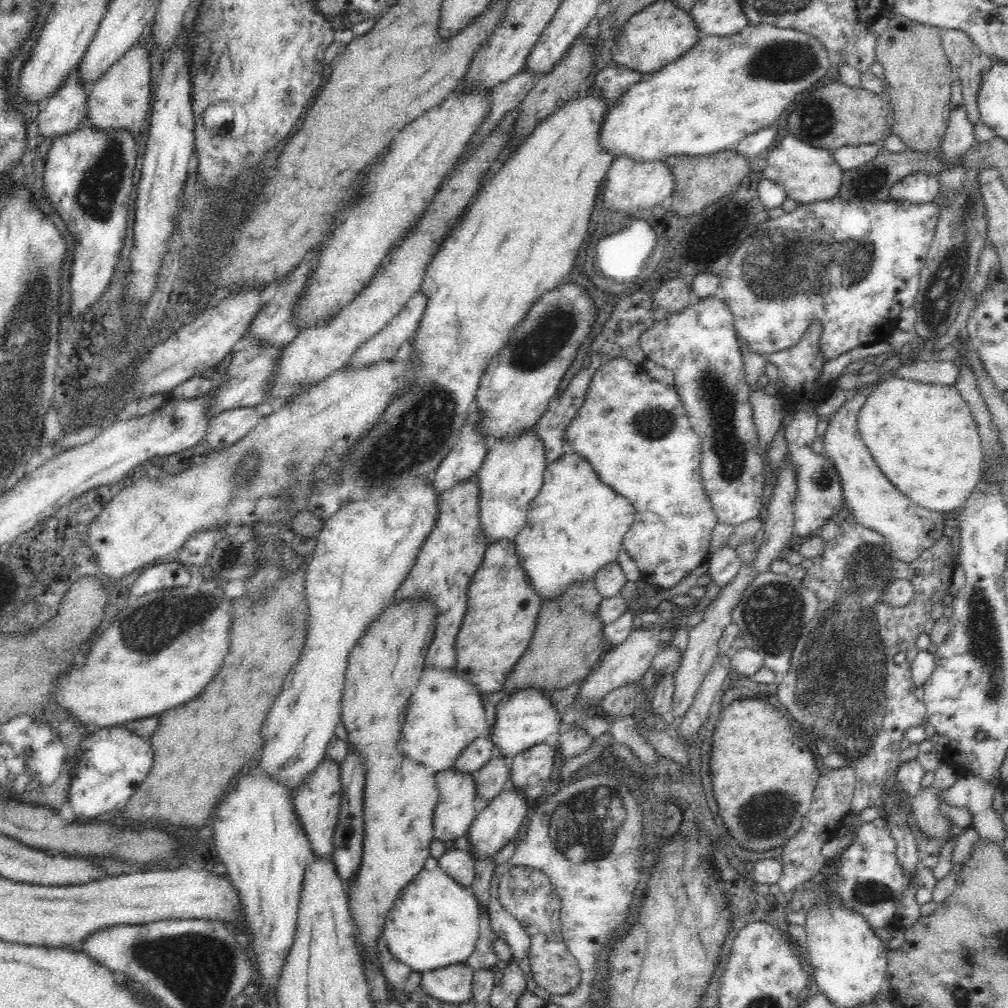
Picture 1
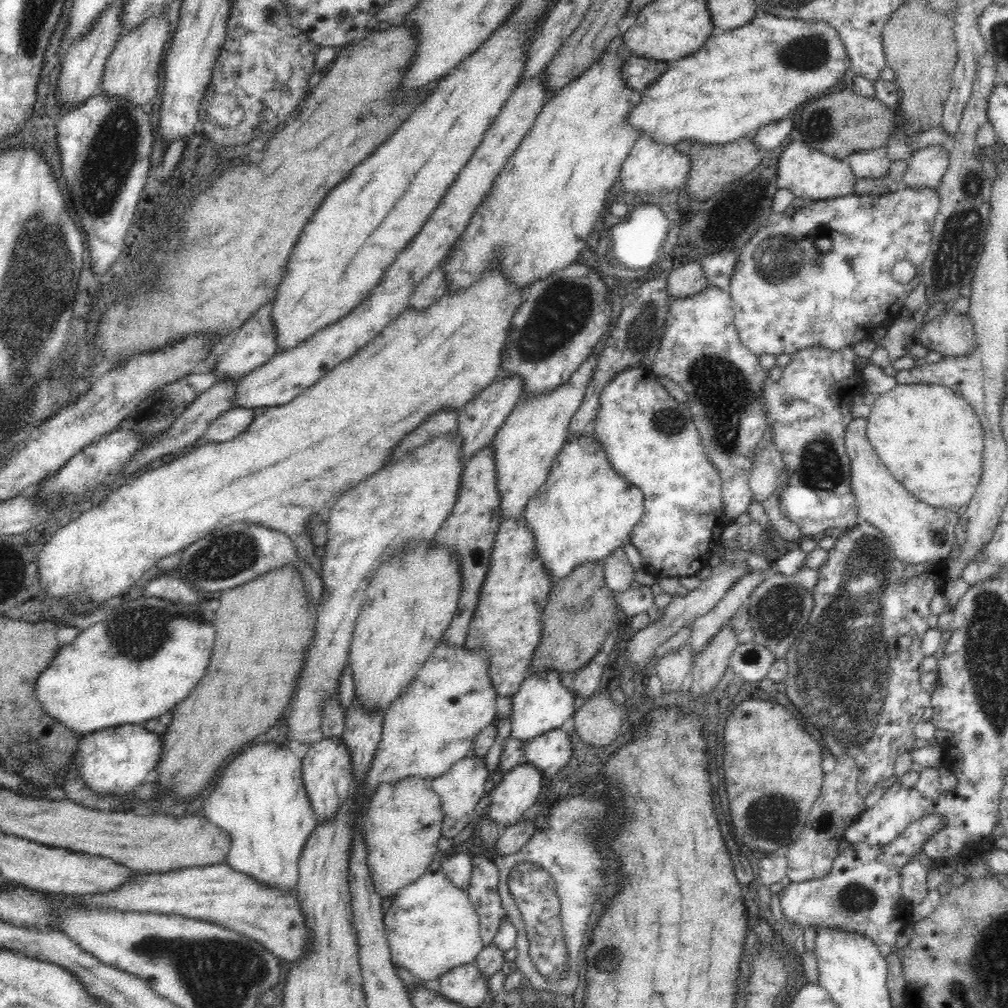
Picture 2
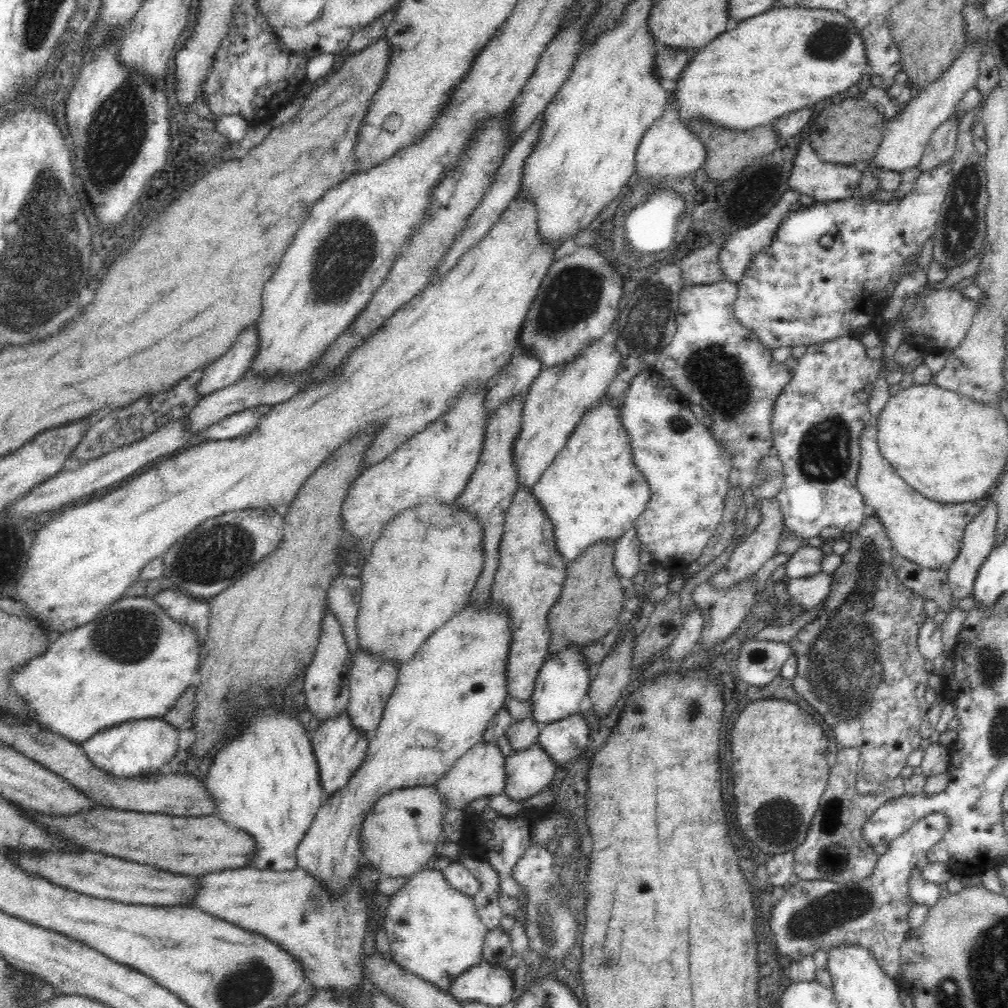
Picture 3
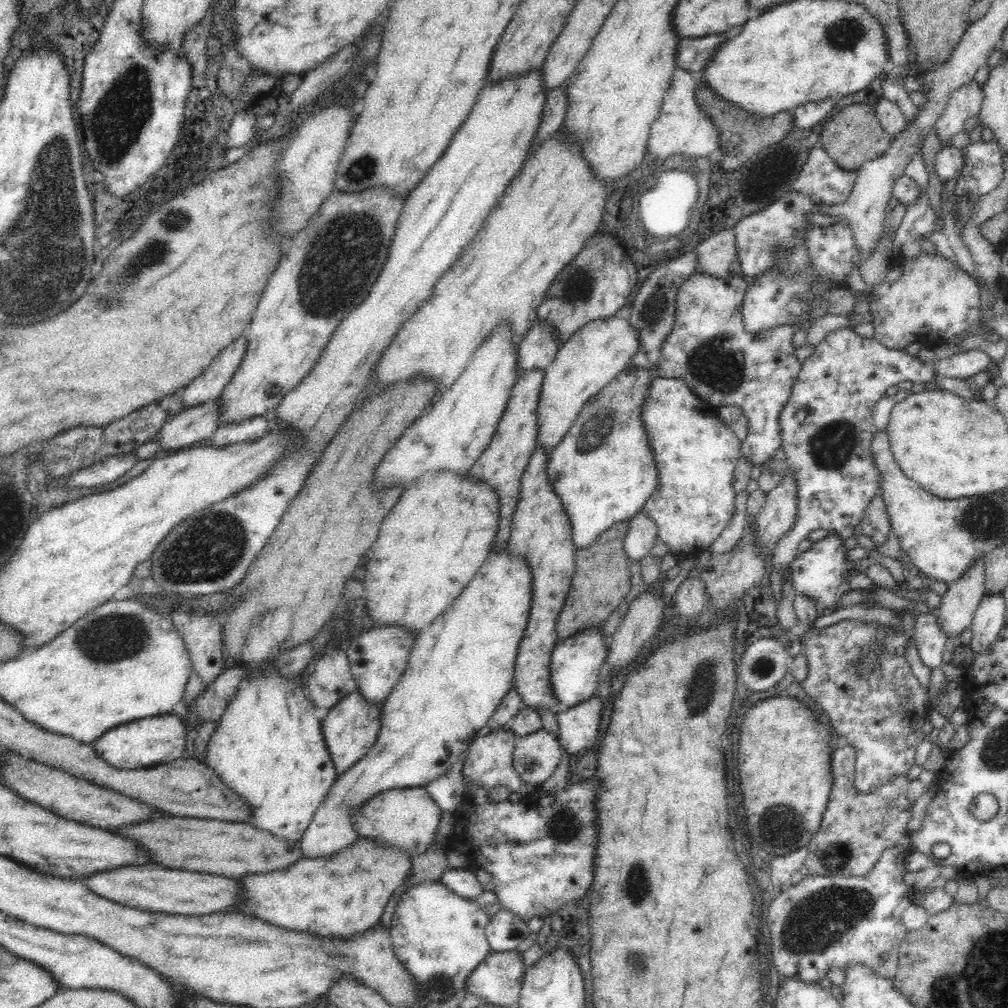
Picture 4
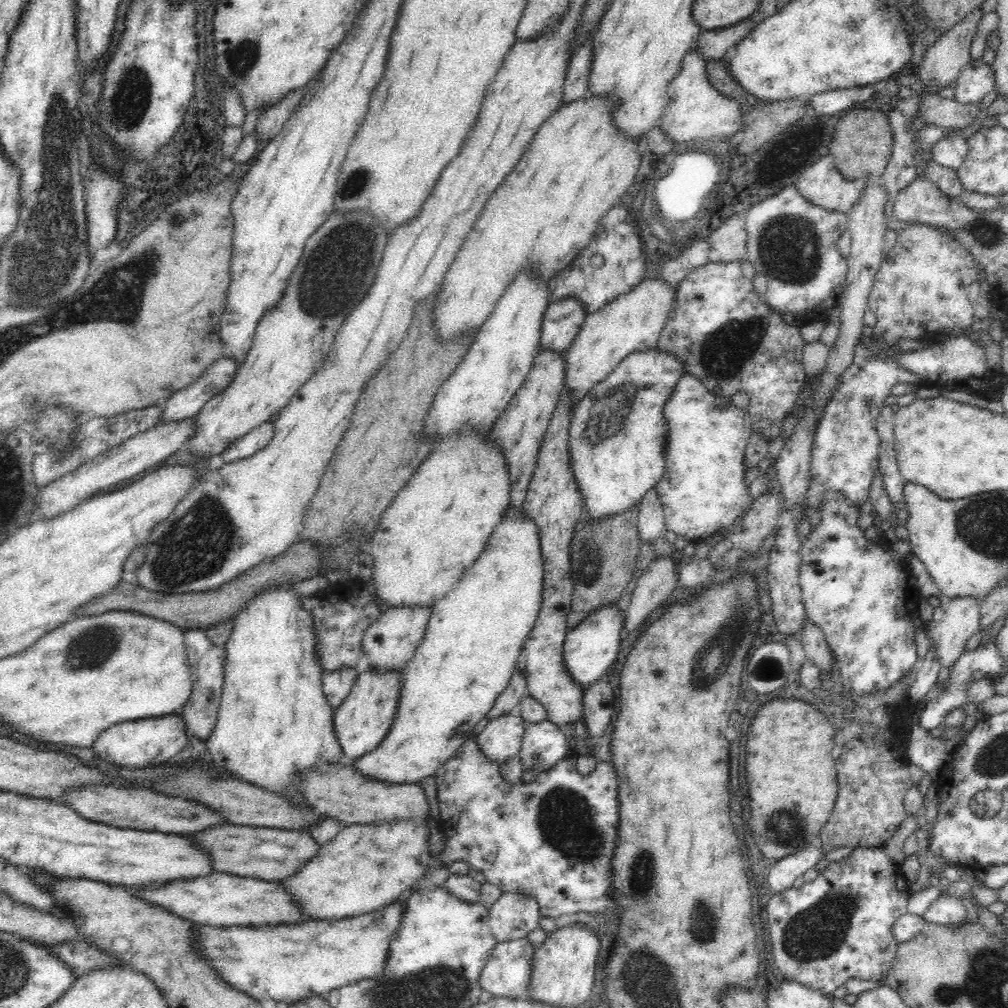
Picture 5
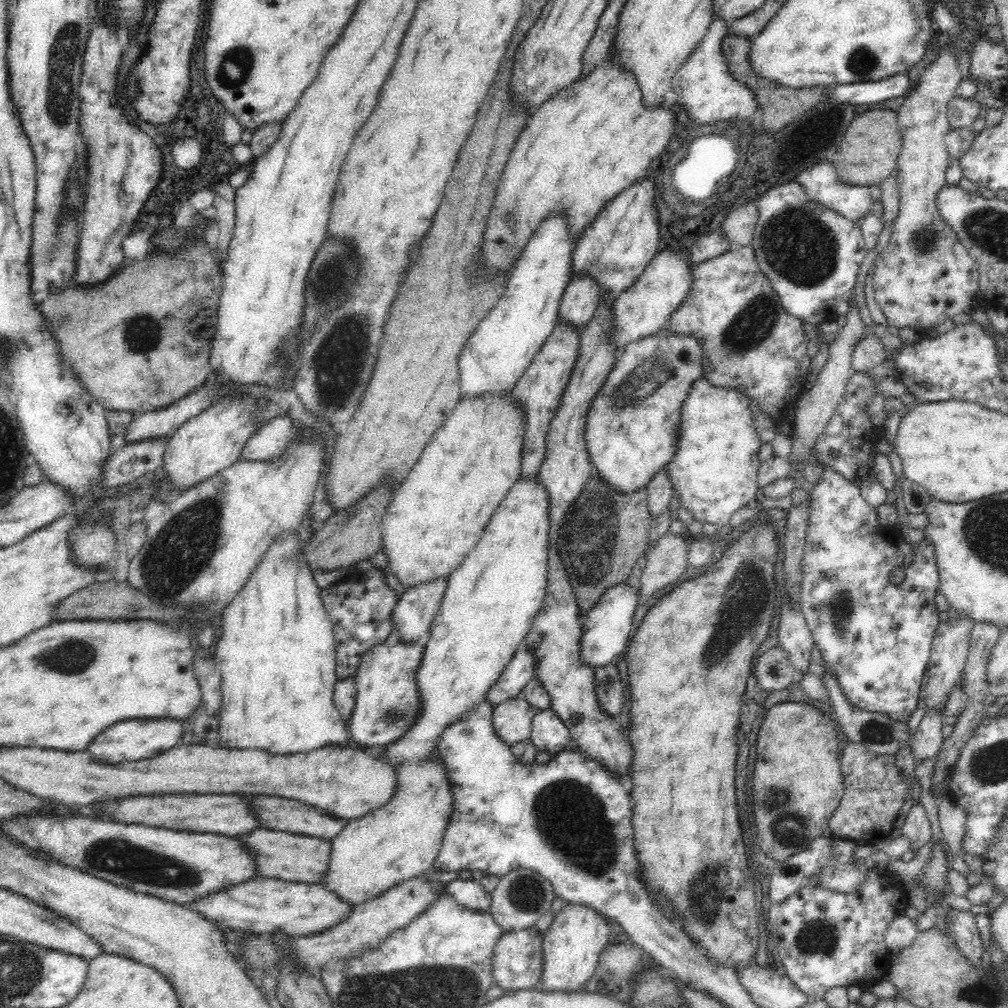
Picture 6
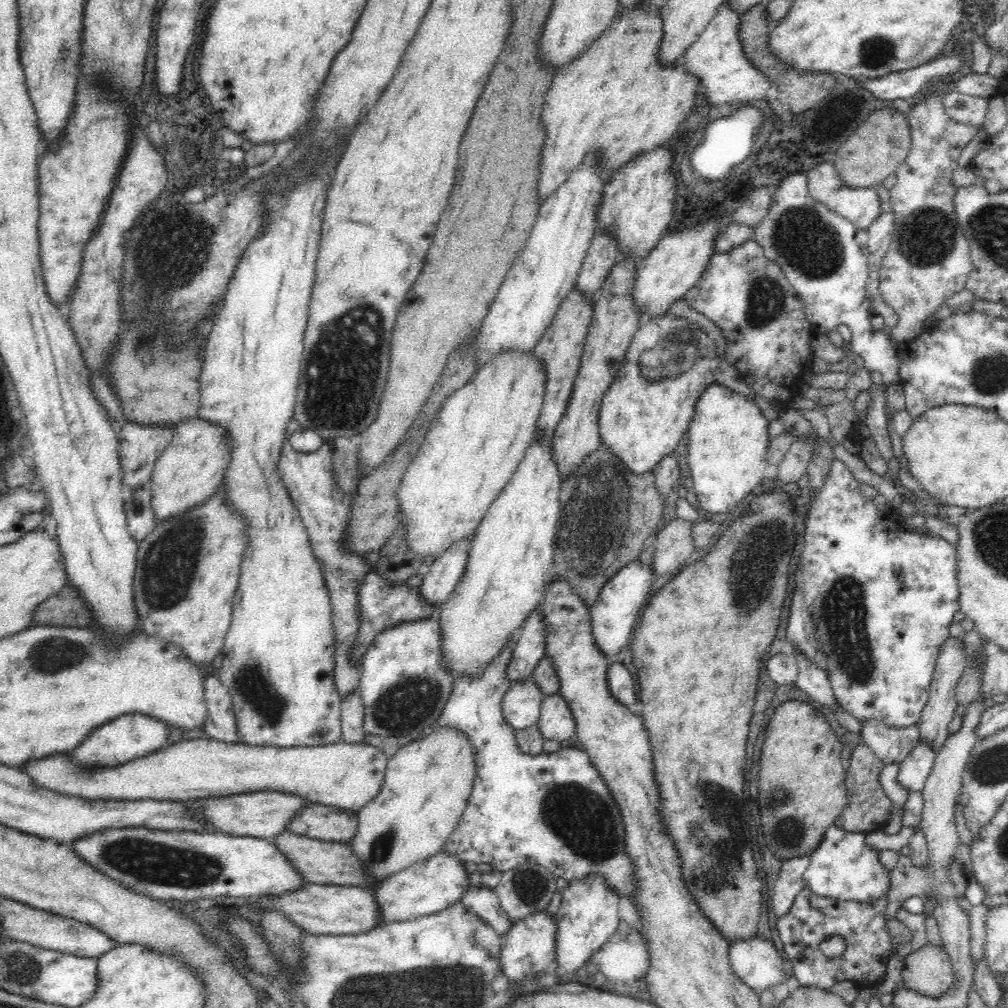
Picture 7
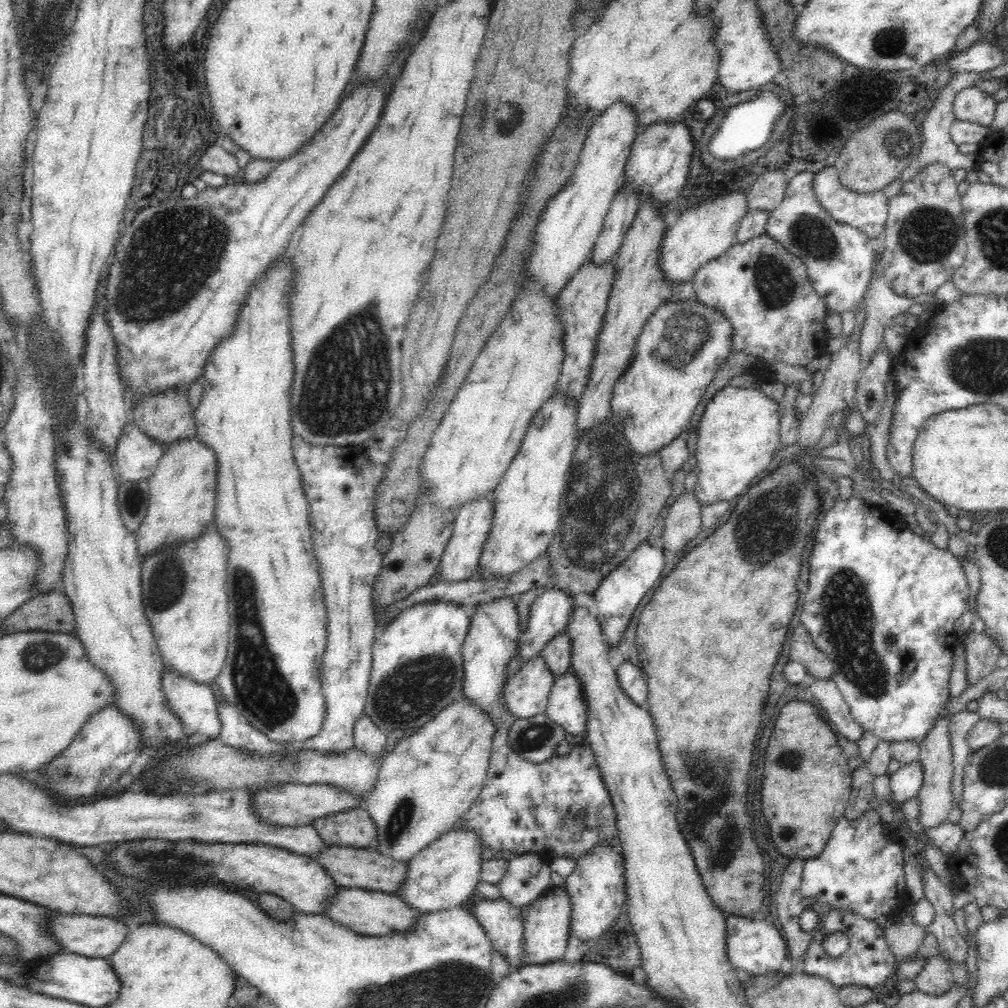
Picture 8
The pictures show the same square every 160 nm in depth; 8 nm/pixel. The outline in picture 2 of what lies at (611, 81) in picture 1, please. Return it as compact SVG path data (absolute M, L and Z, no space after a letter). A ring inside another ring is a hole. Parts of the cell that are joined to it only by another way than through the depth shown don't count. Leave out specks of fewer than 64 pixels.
M626 56L620 66L620 77L626 89L643 91L668 68L666 61L652 61L639 56Z

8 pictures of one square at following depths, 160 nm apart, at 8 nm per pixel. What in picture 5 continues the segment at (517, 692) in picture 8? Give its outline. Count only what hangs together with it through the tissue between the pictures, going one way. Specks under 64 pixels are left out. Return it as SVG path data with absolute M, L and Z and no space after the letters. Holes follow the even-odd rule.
M518 712L508 713L489 723L477 737L478 749L488 761L503 765L508 759L518 755L526 730L526 722Z

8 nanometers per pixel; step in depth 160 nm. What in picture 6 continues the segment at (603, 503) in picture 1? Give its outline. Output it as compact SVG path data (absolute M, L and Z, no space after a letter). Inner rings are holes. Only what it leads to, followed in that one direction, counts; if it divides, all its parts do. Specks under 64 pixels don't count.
M666 328L651 337L629 342L617 355L612 370L588 406L584 441L596 476L618 494L628 496L644 490L656 474L666 470L680 436L680 406L696 378L702 377L702 348L693 336L672 335Z

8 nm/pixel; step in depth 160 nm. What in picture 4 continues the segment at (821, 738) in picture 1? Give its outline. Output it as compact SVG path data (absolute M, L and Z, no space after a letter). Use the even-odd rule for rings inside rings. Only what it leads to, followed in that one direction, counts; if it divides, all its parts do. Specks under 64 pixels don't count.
M879 496L870 502L863 517L856 528L857 534L870 537L877 549L880 545L887 543L892 532L891 525L885 505ZM914 607L912 612L906 613L907 611L908 609L893 610L892 614L896 614L898 621L897 627L876 625L860 619L846 619L822 629L808 628L798 637L801 652L804 652L808 665L806 678L802 680L800 686L811 704L824 712L827 723L834 728L841 742L856 749L854 786L860 794L874 793L894 777L906 775L915 764L918 746L927 737L922 732L922 726L930 711L928 689L918 683L906 661L906 648L913 642L918 612ZM872 645L876 653L876 662L868 674L863 674L859 664L871 653Z

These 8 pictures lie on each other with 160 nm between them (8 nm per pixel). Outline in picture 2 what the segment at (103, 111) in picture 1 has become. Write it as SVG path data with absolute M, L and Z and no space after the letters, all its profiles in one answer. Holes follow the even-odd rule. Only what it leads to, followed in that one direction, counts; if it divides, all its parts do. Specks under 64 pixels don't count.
M157 14L139 24L129 33L124 33L114 51L104 62L102 78L100 78L99 92L110 99L122 99L130 101L136 107L142 107L147 114L150 111L150 100L158 94L160 84L160 63L163 63L162 55L164 46L168 42L168 22L164 14Z

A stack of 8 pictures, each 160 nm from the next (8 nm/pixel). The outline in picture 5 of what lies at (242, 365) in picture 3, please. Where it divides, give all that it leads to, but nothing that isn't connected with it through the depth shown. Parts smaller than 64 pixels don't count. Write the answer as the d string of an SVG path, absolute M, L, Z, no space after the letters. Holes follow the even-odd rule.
M222 356L213 362L194 382L172 393L163 404L159 422L178 422L195 417L202 407L232 382L238 368L233 356Z

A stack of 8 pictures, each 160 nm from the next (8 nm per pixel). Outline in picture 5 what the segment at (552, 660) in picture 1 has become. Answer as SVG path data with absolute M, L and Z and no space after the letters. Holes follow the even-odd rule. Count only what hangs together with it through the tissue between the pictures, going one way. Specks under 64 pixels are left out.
M634 506L634 508L625 510L622 514L612 515L602 522L596 522L596 524L582 524L581 522L576 529L576 536L574 536L570 545L573 598L566 618L568 628L574 628L591 612L602 608L602 606L616 604L621 598L624 588L626 588L632 576L634 576L636 559L642 545L637 534L638 510L640 510L639 506Z

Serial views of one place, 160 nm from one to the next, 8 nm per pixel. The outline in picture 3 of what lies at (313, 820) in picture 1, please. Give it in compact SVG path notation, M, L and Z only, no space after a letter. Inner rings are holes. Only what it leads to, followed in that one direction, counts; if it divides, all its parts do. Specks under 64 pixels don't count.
M346 711L341 712L337 717L326 719L319 723L319 727L309 736L312 753L316 757L316 768L320 777L320 788L322 788L322 798L330 798L334 793L348 784L350 778L358 770L364 760L369 738L361 734L350 721Z

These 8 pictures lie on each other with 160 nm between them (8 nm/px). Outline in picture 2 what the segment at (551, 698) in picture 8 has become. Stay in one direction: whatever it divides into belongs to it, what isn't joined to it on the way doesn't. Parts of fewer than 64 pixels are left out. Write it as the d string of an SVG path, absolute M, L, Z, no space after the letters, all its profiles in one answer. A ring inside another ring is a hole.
M522 763L503 774L500 782L491 791L491 803L485 818L494 821L496 827L504 830L523 818L524 812L536 804L544 777L534 765Z

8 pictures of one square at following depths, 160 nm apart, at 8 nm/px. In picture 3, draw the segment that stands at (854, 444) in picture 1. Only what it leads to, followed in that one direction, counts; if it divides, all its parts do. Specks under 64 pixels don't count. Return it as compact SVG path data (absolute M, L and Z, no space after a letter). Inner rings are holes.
M873 420L860 432L860 467L857 490L864 498L868 513L876 515L885 529L894 554L910 560L922 568L946 571L960 552L963 533L968 522L982 510L984 502L966 504L938 504L921 496L894 471L882 457L877 442L877 430Z

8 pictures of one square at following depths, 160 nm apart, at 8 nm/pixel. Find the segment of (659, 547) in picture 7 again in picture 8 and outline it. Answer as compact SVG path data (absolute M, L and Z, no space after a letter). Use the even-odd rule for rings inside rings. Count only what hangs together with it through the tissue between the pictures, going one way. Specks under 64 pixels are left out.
M693 492L684 493L666 511L665 526L661 539L662 552L666 556L686 550L686 544L701 532L701 505Z

